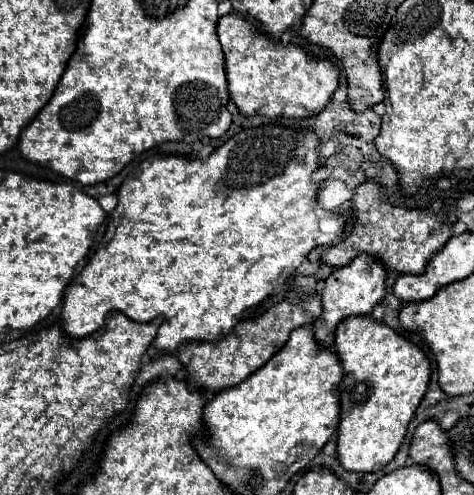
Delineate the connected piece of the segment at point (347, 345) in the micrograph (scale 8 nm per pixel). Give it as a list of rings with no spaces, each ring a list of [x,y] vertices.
[[[371,316],[345,318],[335,332],[335,350],[343,366],[343,380],[339,384],[341,414],[339,414],[339,428],[337,428],[339,464],[349,472],[379,472],[397,454],[405,438],[409,420],[415,414],[417,404],[421,402],[427,390],[429,376],[431,376],[429,360],[415,344],[393,332],[389,326],[375,322]]]

